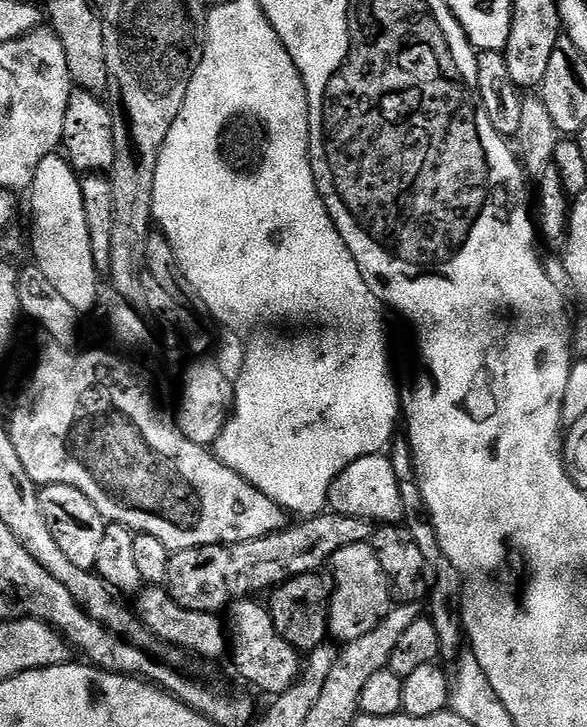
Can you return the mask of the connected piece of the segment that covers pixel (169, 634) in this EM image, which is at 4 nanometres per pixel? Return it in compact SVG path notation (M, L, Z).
M144 586L135 593L134 611L147 628L160 637L165 644L192 652L204 660L216 660L227 653L230 641L226 635L226 624L217 613L202 610L186 610L170 598L168 589L163 586Z

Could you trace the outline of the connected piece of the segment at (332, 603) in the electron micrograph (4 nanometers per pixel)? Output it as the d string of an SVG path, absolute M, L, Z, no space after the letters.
M371 543L355 544L338 550L338 554L328 561L326 572L332 575L328 602L328 631L331 639L340 646L358 642L358 638L370 634L394 606L392 593L388 591L382 566L378 566Z

